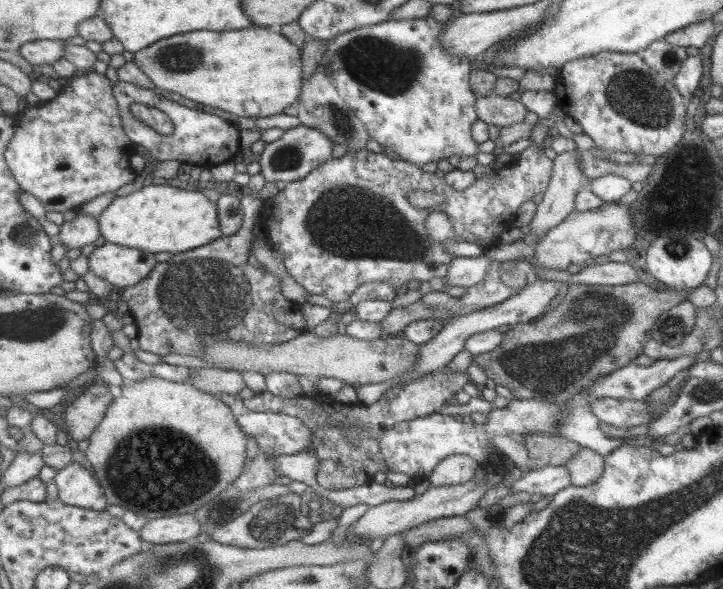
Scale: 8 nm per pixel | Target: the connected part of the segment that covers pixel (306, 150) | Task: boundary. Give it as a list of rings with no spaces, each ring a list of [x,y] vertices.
[[[301,124],[284,131],[282,137],[276,141],[265,144],[259,156],[259,165],[266,182],[274,183],[281,180],[288,184],[303,180],[309,173],[331,159],[331,154],[335,154],[335,143],[319,129]]]

